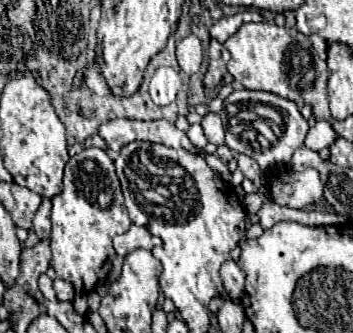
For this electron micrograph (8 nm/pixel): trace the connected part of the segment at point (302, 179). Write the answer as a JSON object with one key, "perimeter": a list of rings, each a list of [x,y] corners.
{"perimeter":[[[305,169],[303,173],[285,171],[283,175],[269,181],[269,189],[275,203],[293,209],[307,209],[309,205],[323,199],[323,187],[315,169]]]}

